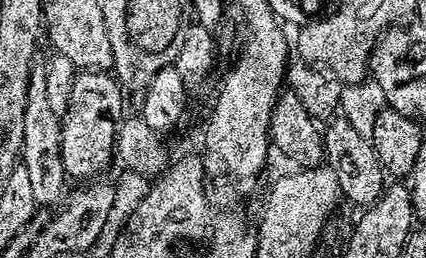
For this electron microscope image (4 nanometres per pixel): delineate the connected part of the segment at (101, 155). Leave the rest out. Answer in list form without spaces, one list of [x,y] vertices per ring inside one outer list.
[[[89,70],[76,75],[76,83],[70,93],[70,109],[61,128],[62,158],[67,175],[77,174],[84,180],[92,180],[111,164],[116,154],[116,136],[125,121],[125,91],[111,73]]]

